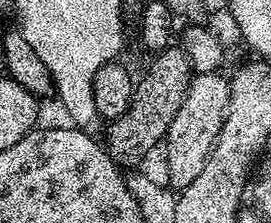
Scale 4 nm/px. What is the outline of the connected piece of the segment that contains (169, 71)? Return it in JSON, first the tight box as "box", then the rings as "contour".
{"box":[103,46,195,170],"contour":[[[170,46],[156,53],[151,60],[153,61],[149,64],[149,73],[142,80],[140,77],[133,85],[131,102],[127,110],[123,110],[119,118],[108,121],[103,128],[105,151],[118,166],[125,170],[136,169],[140,165],[137,163],[156,144],[158,147],[164,141],[175,113],[179,111],[179,106],[183,106],[183,98],[189,89],[189,81],[195,75],[184,47]]]}

